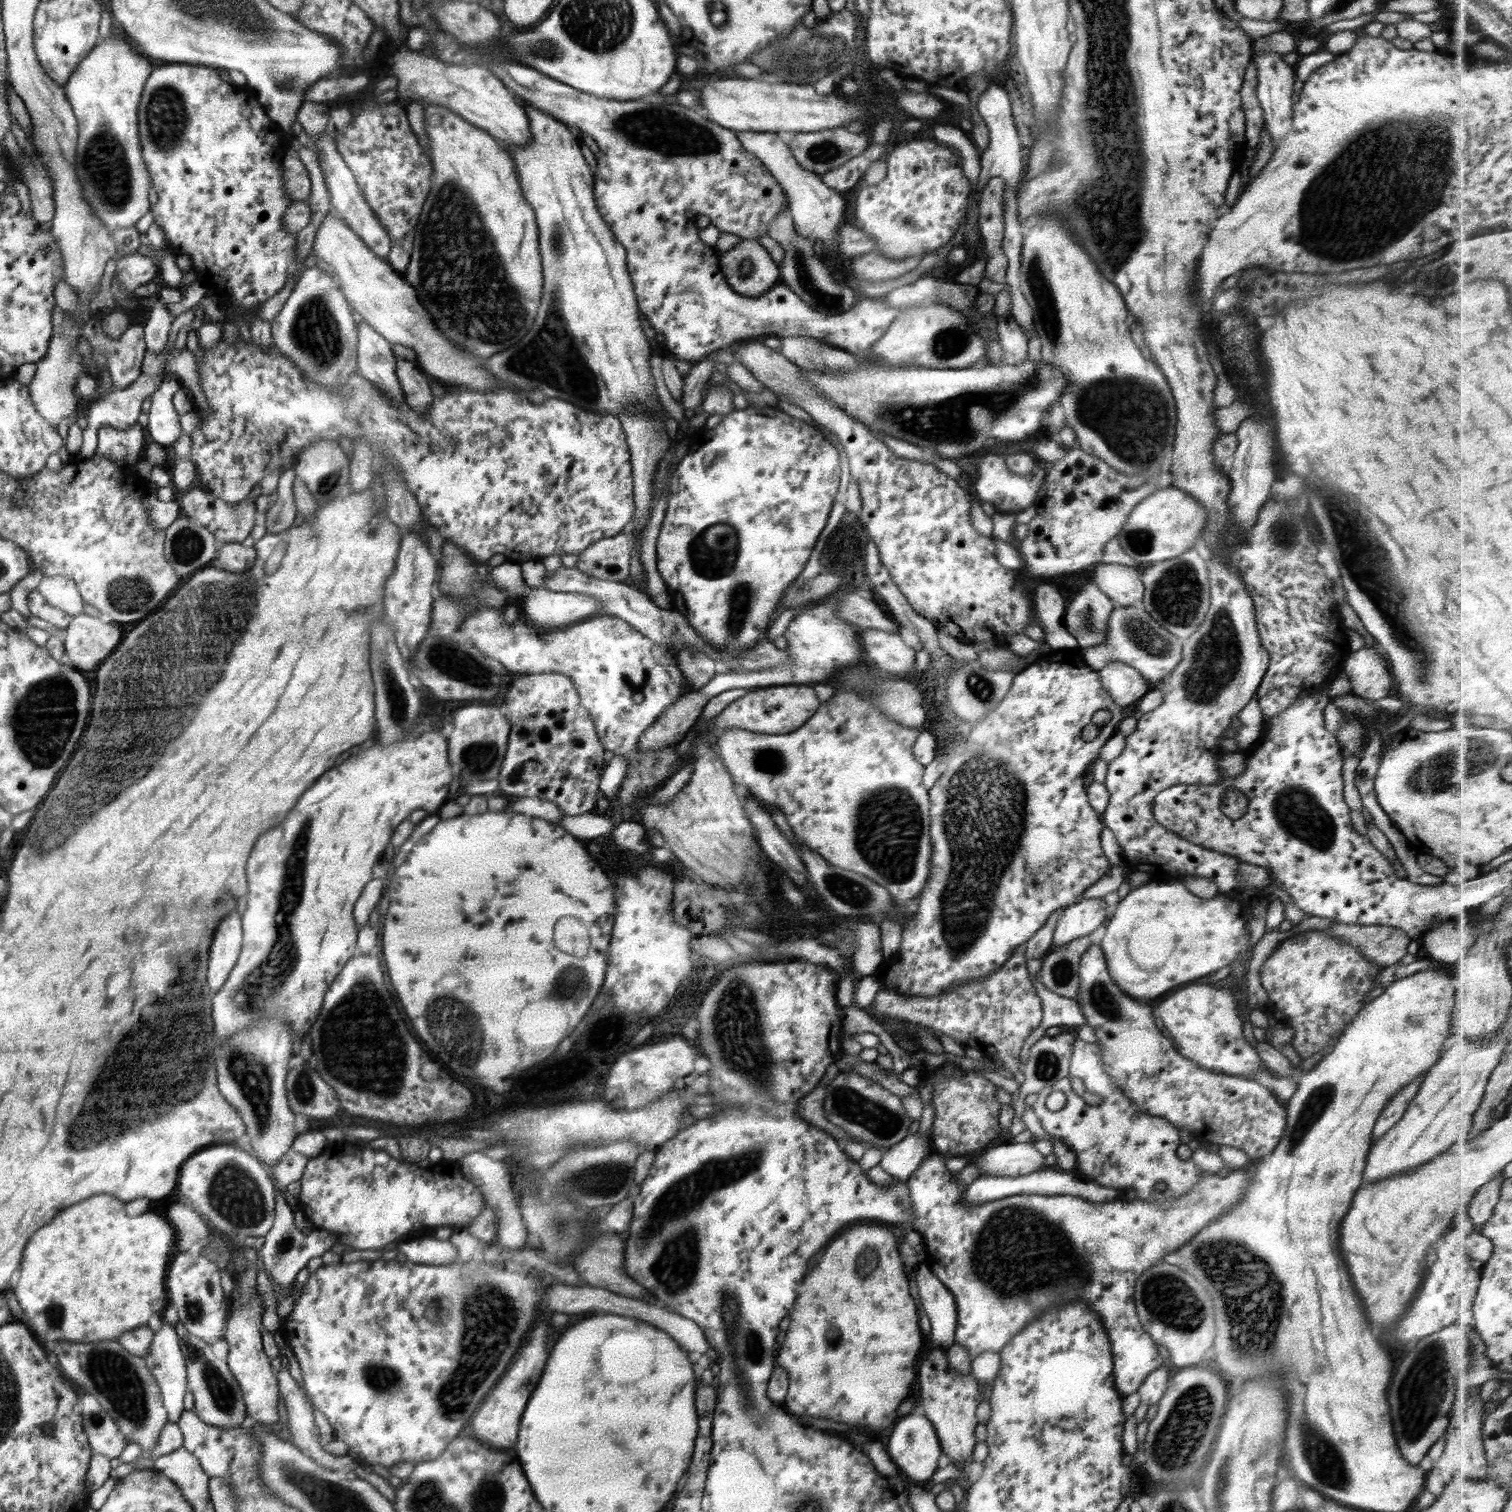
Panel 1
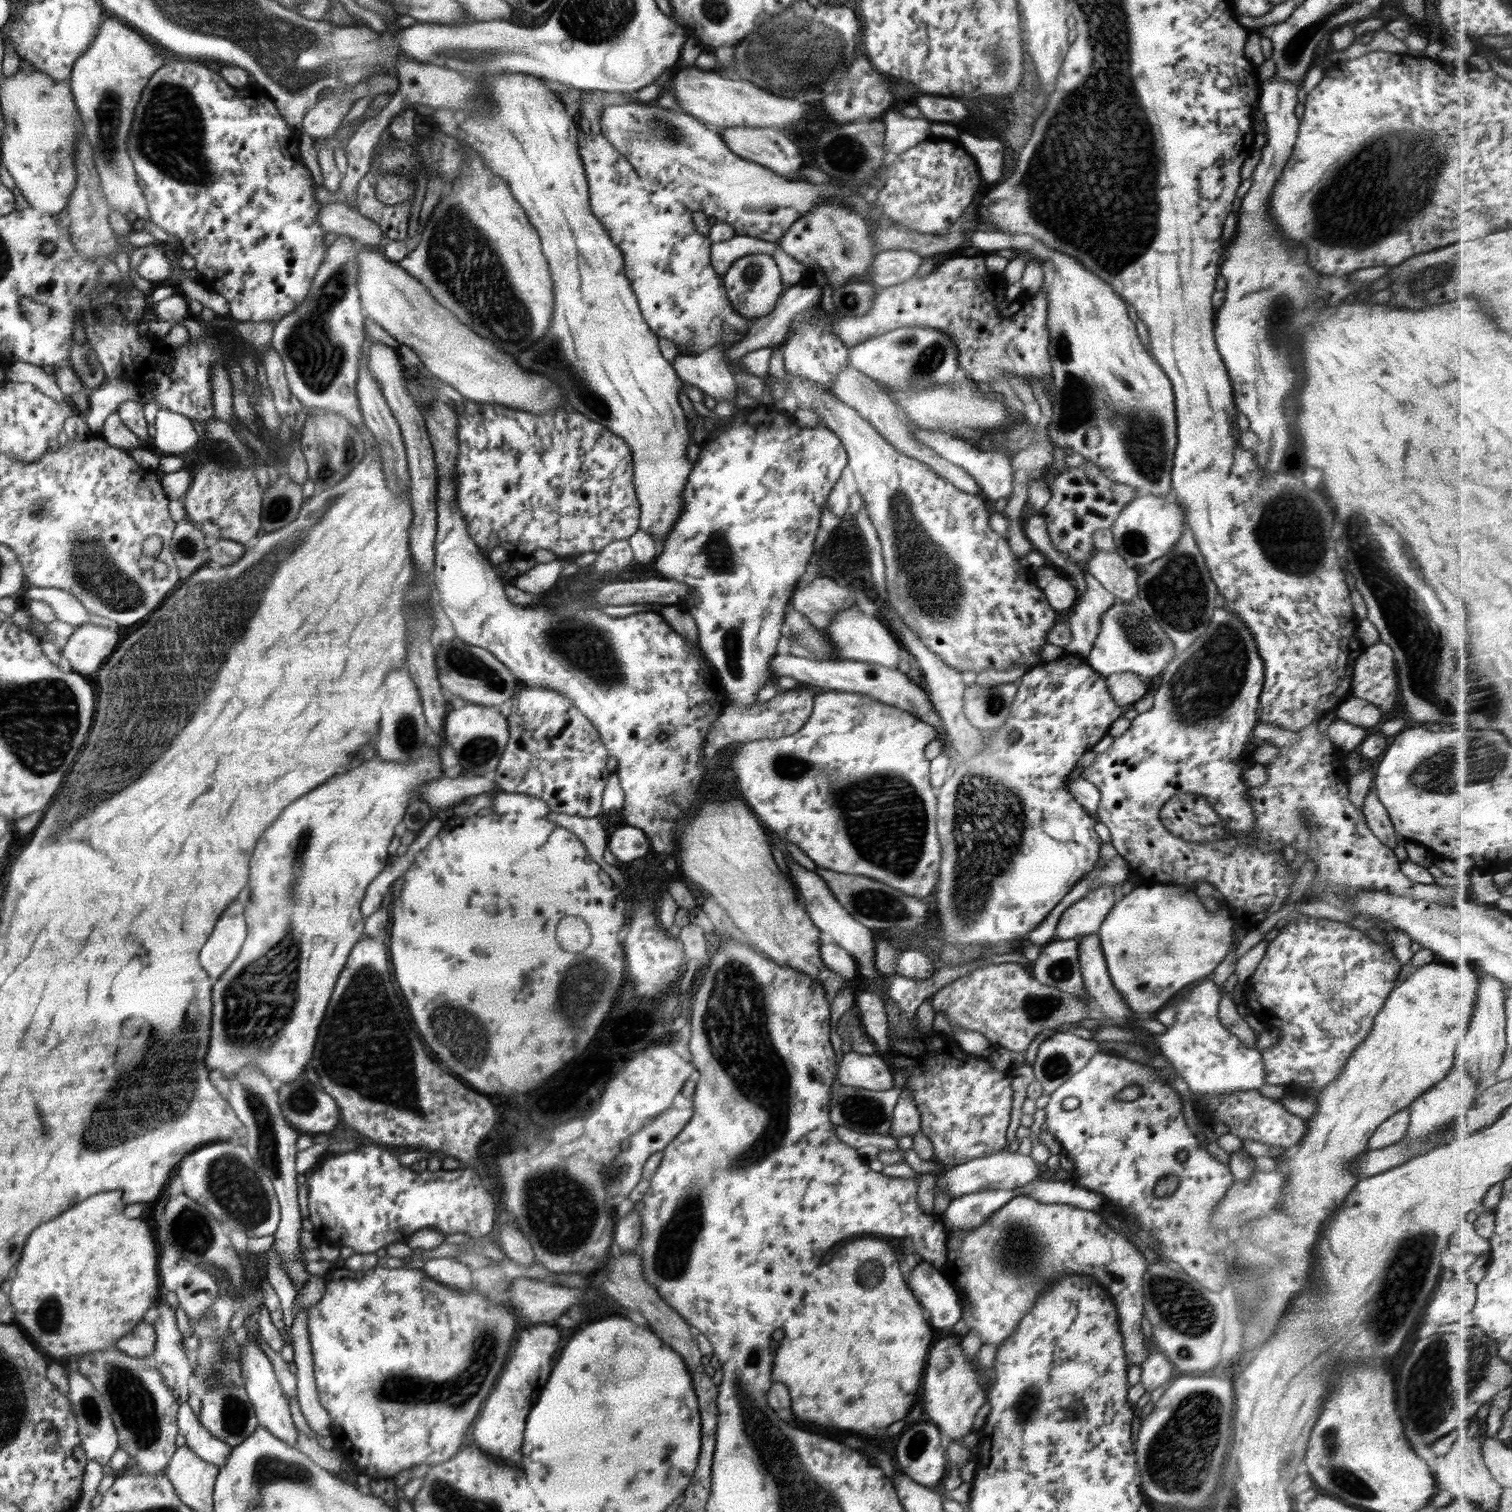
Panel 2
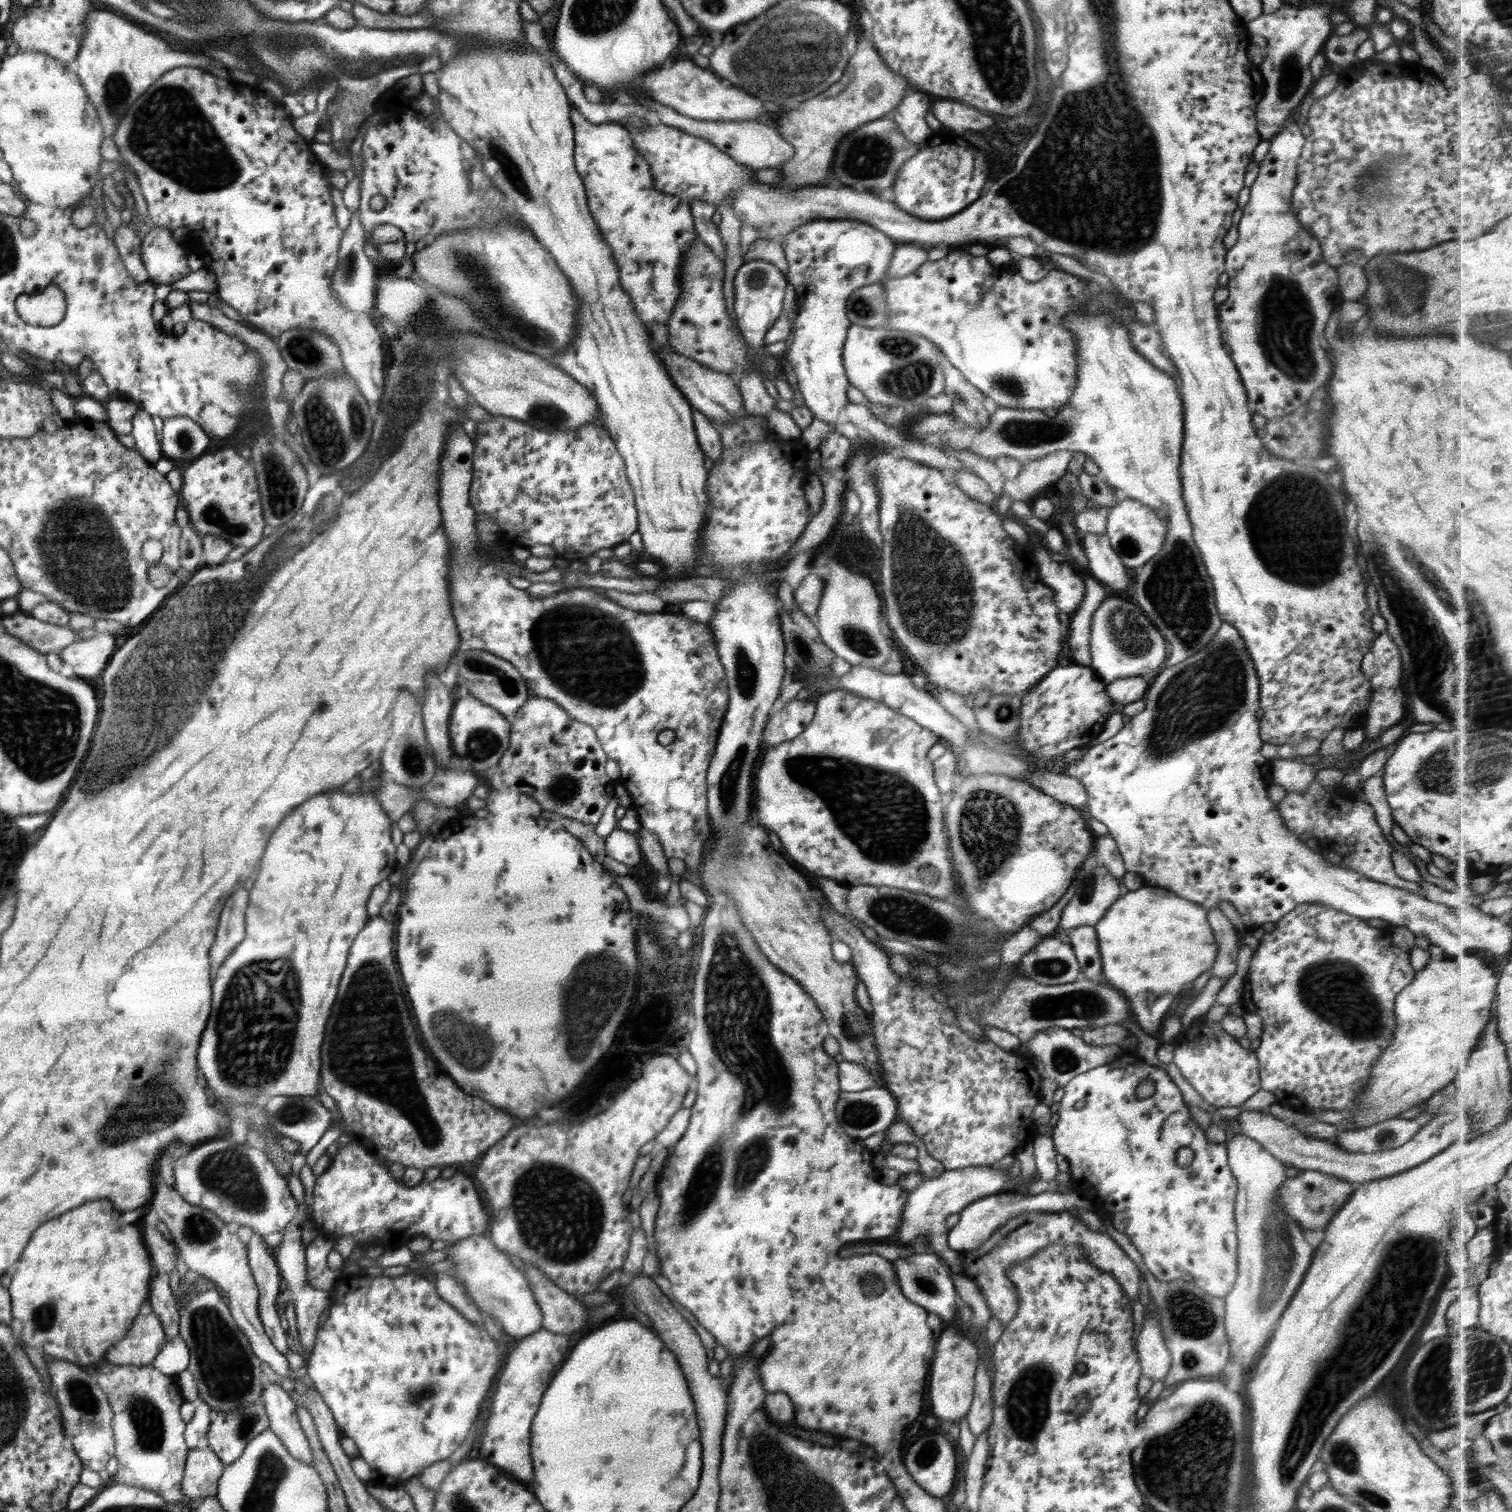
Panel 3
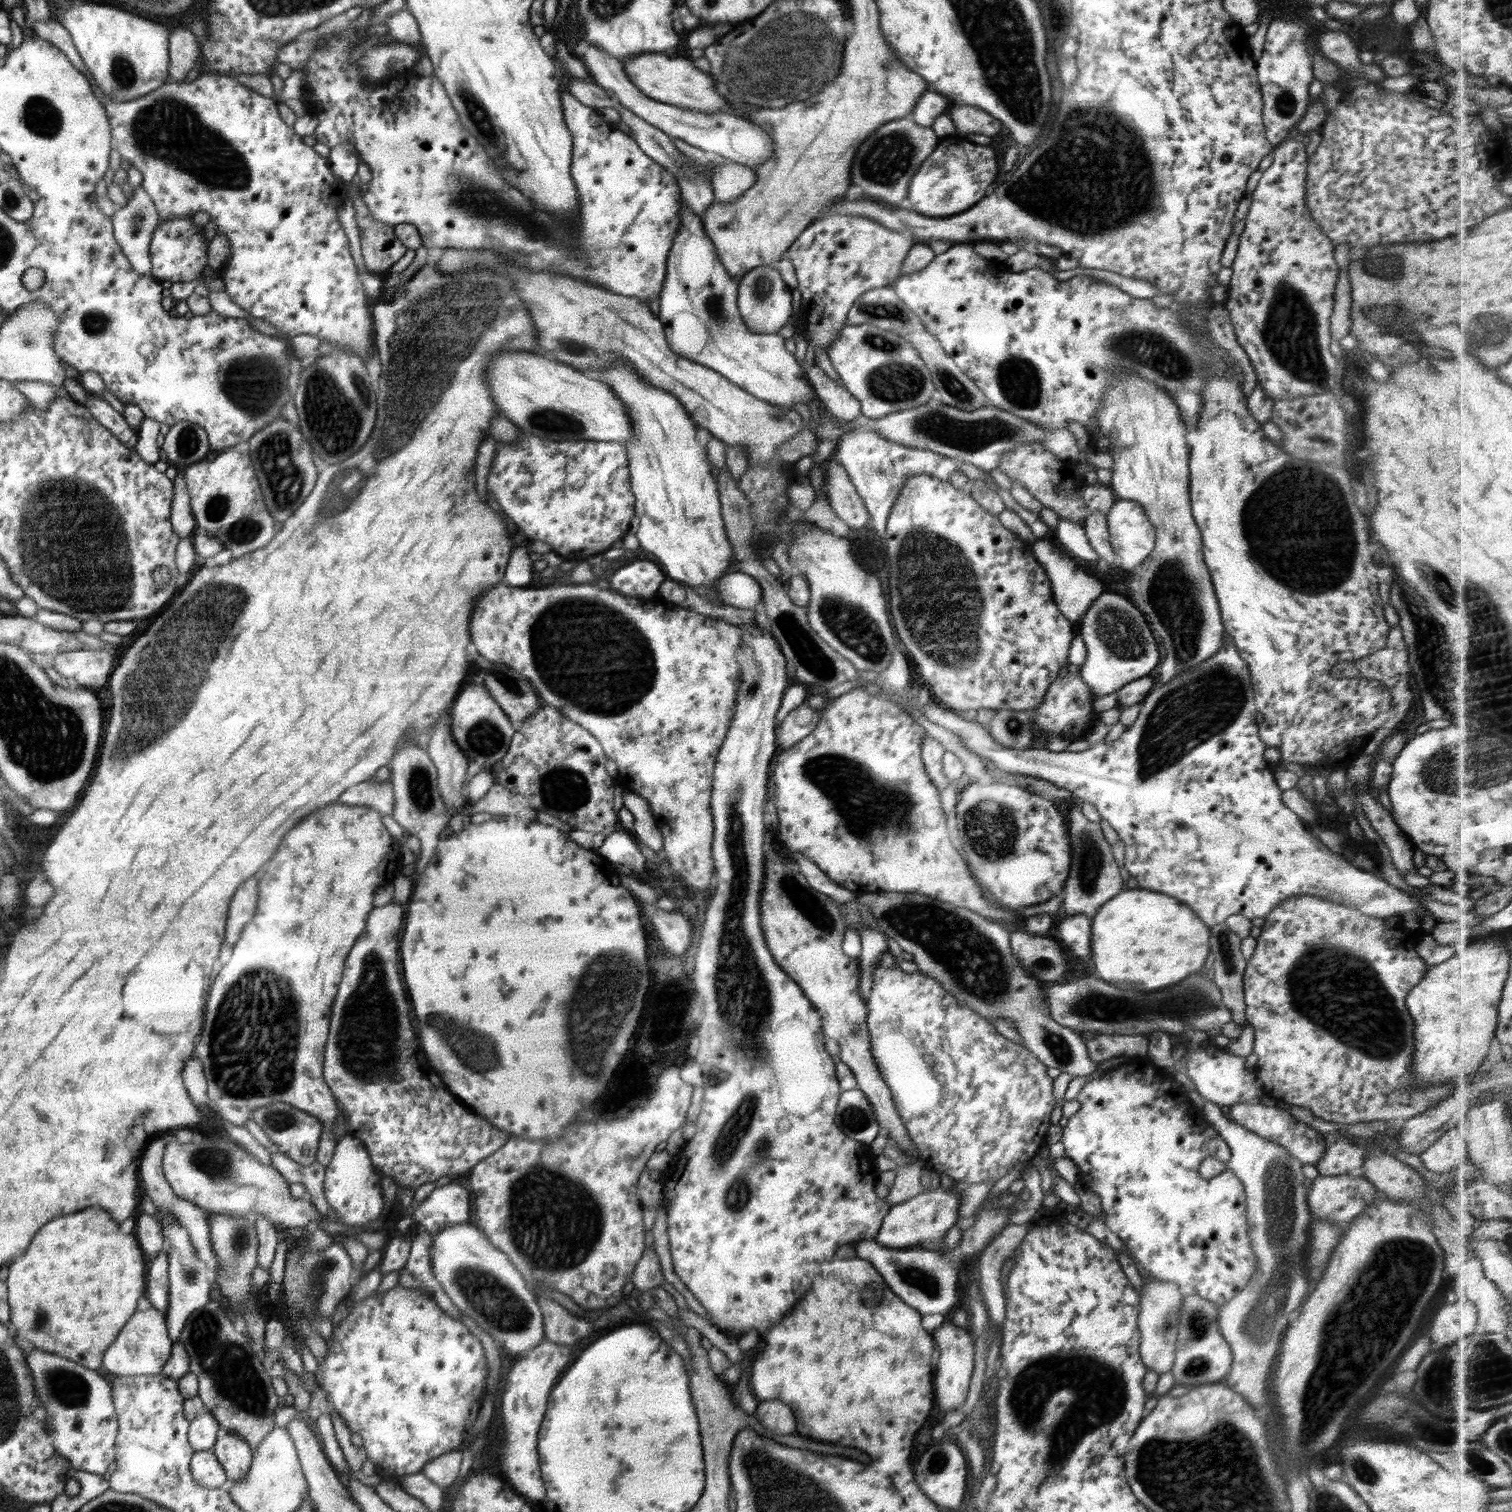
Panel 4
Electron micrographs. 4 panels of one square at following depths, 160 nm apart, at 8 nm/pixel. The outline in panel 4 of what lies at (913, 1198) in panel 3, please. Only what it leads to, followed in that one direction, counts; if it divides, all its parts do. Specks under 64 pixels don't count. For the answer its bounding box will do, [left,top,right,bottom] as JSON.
[876,1183,961,1249]

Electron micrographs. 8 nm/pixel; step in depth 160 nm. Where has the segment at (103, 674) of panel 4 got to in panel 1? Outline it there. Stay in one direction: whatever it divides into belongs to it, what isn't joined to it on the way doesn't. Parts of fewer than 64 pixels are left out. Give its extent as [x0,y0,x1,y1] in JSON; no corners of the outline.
[65,613,122,670]

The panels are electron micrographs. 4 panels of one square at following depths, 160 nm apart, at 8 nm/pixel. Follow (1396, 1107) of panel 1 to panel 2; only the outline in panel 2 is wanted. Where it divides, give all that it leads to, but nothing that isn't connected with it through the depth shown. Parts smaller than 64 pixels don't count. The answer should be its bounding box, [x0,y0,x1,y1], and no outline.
[1368,1108,1409,1150]

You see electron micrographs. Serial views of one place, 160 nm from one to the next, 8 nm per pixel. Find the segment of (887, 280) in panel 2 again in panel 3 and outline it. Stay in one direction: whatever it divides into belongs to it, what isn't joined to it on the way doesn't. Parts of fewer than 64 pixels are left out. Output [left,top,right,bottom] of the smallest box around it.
[886,243,927,280]

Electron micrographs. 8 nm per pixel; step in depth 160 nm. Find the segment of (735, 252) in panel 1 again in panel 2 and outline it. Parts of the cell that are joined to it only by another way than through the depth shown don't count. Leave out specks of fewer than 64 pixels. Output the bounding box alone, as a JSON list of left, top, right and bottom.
[722,252,785,320]

